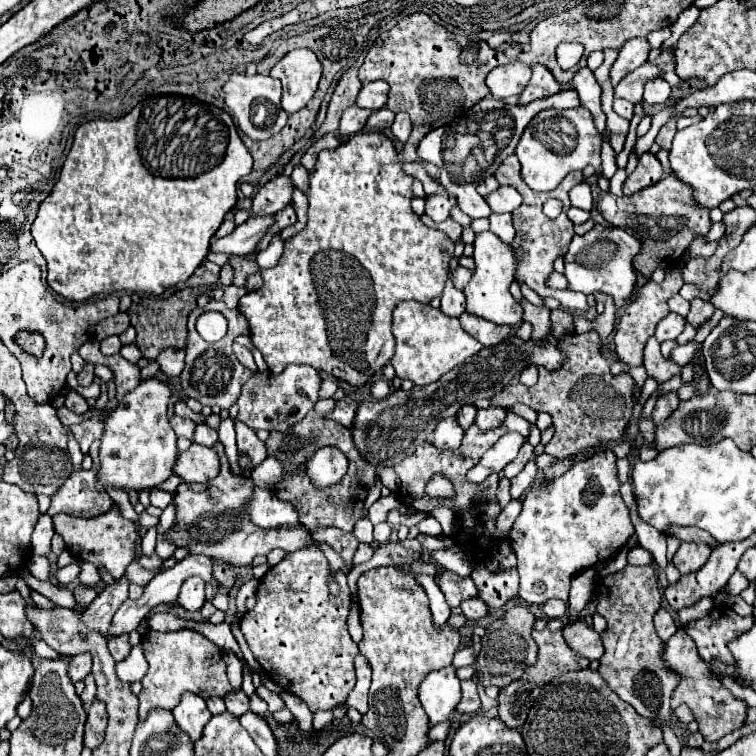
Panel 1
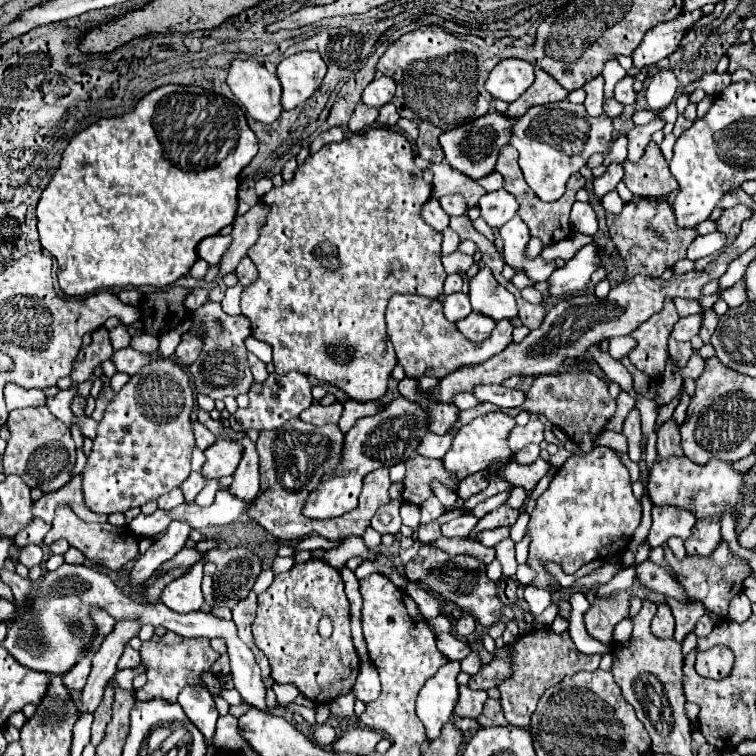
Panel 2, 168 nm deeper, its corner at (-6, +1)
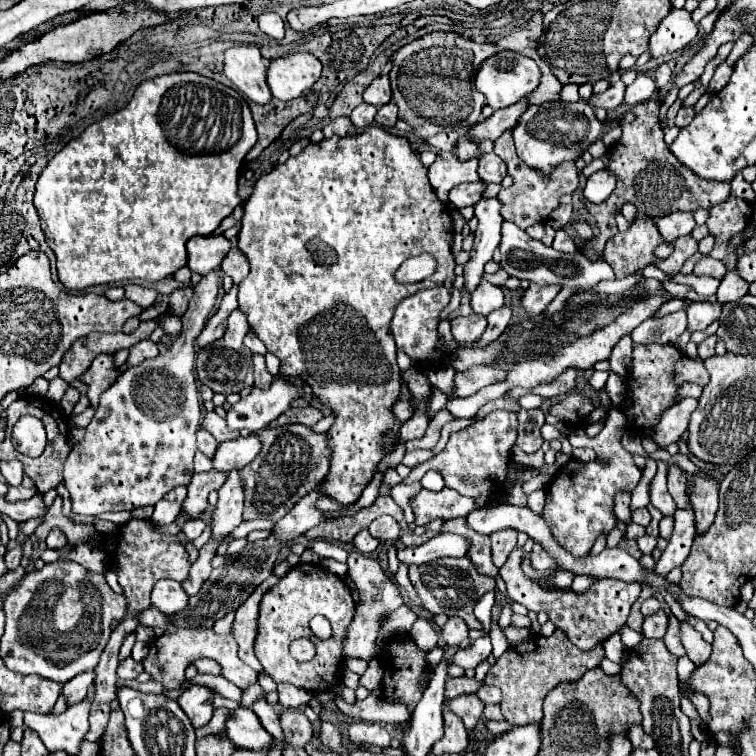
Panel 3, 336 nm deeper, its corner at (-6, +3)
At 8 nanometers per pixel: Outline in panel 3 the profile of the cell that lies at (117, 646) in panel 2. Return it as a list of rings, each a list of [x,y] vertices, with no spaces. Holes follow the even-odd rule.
[[[90,687],[88,697],[82,703],[68,707],[60,715],[38,715],[26,713],[24,727],[38,733],[42,743],[50,753],[66,751],[68,755],[78,755],[78,747],[88,733],[88,713],[94,697],[94,687]]]

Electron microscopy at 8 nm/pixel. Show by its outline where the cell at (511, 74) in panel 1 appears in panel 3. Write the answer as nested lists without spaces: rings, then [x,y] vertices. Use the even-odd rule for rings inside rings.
[[[502,51],[502,53],[492,55],[490,59],[482,61],[482,67],[474,79],[474,85],[486,97],[486,105],[490,105],[492,109],[504,109],[504,107],[510,107],[510,105],[518,103],[520,99],[528,97],[538,87],[540,75],[542,73],[540,73],[534,59],[524,57],[520,53],[514,53],[514,51]],[[500,61],[512,61],[512,67],[510,69],[498,69]]]

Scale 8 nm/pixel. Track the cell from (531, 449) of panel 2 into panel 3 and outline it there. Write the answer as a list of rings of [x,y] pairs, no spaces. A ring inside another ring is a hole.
[[[520,409],[518,411],[518,441],[516,443],[522,451],[536,453],[542,447],[544,439],[540,435],[540,429],[546,423],[544,417],[546,415],[542,409],[530,409],[530,411]]]

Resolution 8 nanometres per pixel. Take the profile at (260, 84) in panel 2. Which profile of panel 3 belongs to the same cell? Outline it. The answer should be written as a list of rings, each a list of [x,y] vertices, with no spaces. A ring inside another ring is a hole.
[[[238,45],[224,51],[224,75],[254,103],[268,103],[272,93],[266,85],[266,61],[256,45]]]

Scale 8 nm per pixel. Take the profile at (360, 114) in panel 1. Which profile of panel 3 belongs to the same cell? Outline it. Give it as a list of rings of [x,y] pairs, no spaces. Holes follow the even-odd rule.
[[[360,103],[360,105],[352,111],[352,115],[350,115],[352,125],[354,125],[354,127],[358,127],[358,129],[366,129],[366,127],[374,125],[376,111],[378,111],[378,107],[368,105],[368,103]]]

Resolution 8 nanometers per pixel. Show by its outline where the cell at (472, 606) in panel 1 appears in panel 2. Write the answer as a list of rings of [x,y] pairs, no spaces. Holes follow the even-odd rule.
[[[462,613],[462,617],[456,621],[456,625],[454,625],[454,629],[456,629],[456,633],[458,633],[458,637],[466,637],[466,635],[470,635],[472,631],[474,631],[474,627],[476,627],[476,621],[474,621],[474,617],[470,617],[470,613]]]

